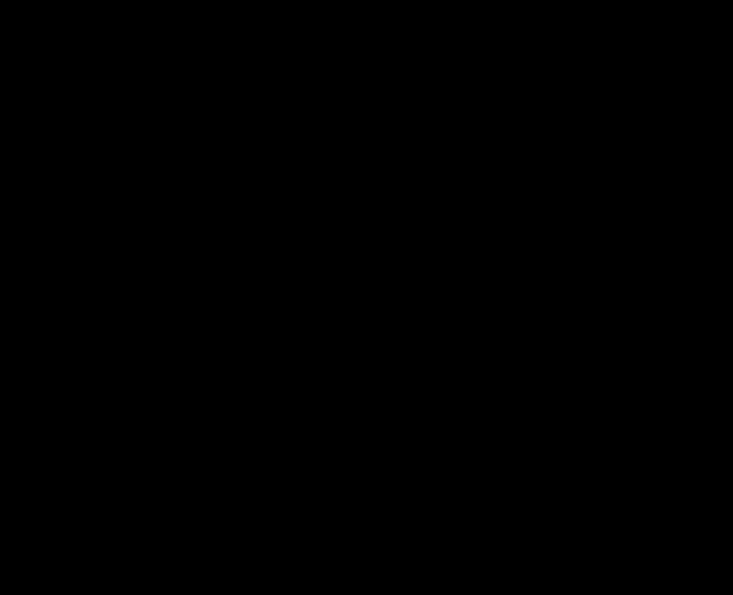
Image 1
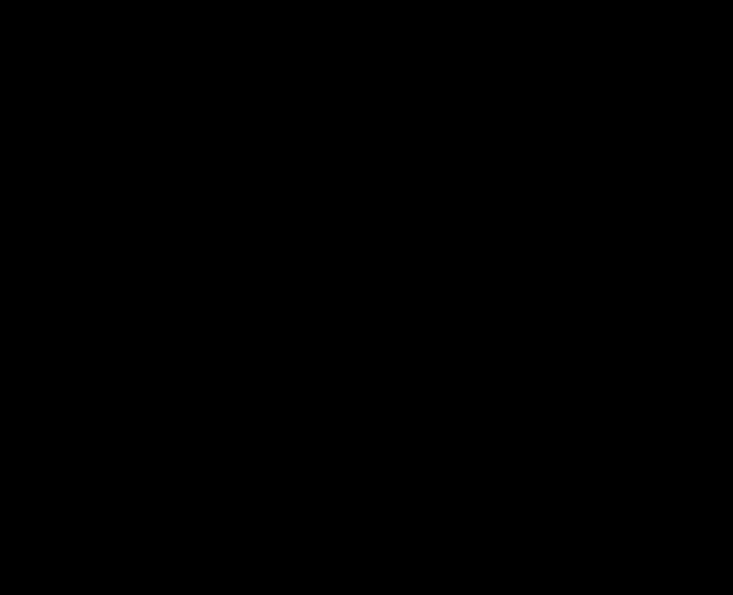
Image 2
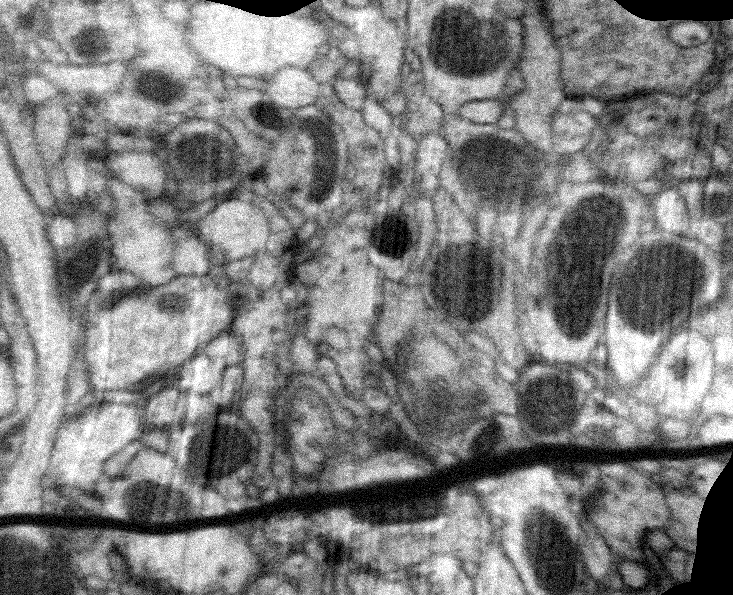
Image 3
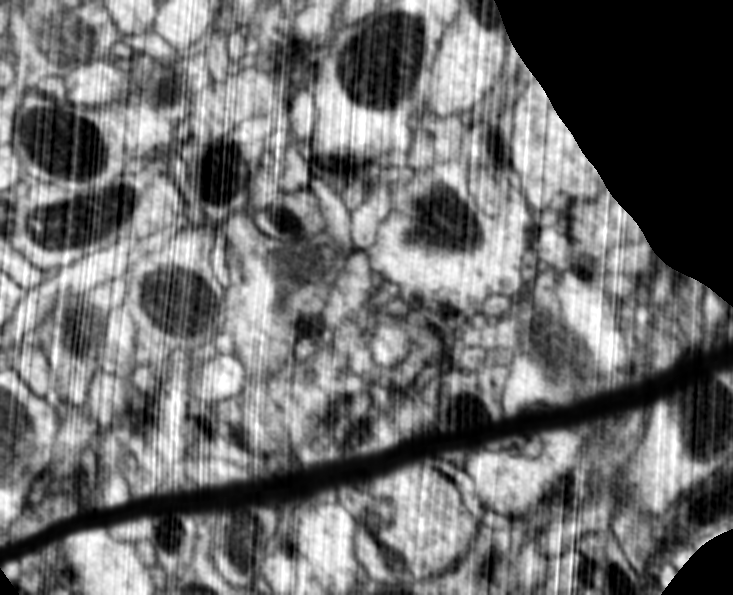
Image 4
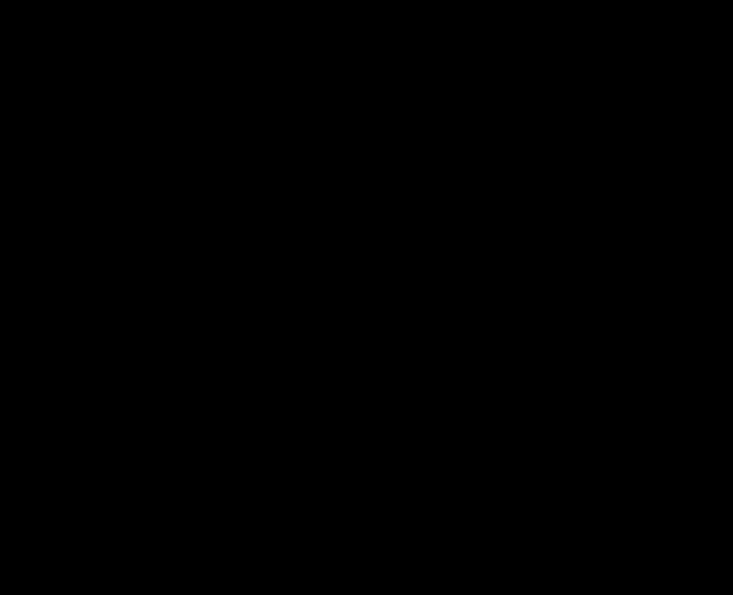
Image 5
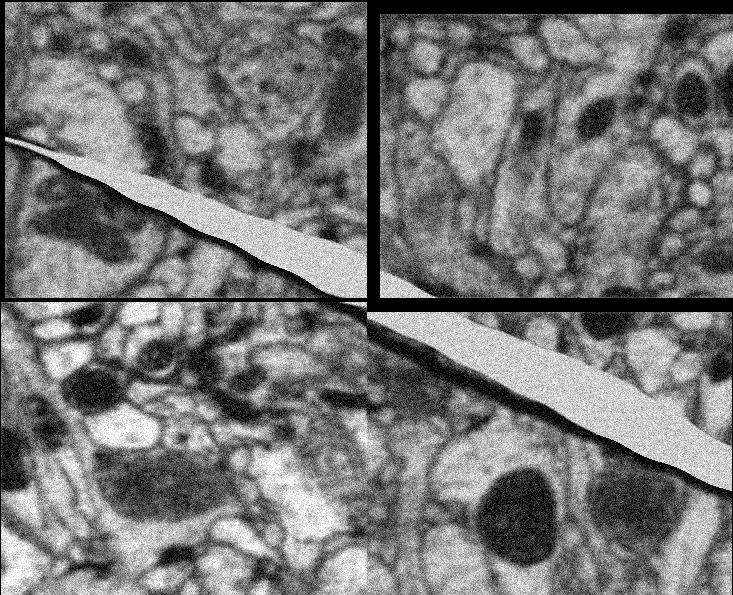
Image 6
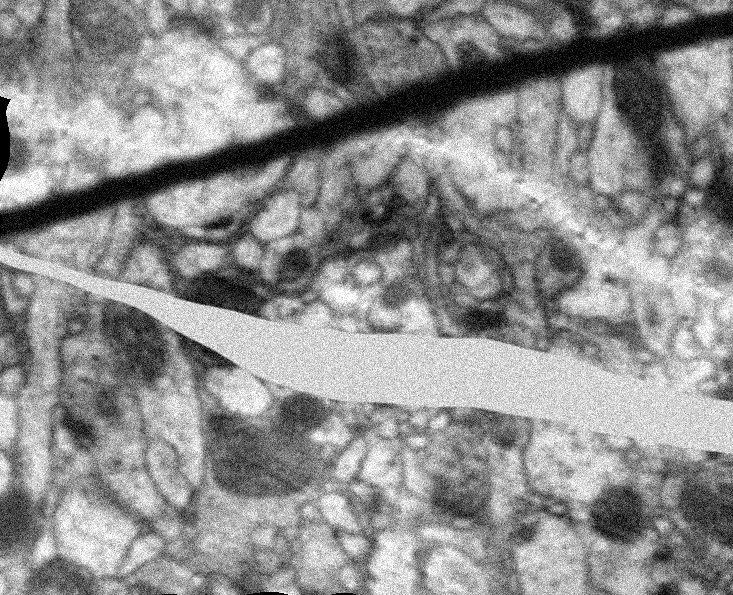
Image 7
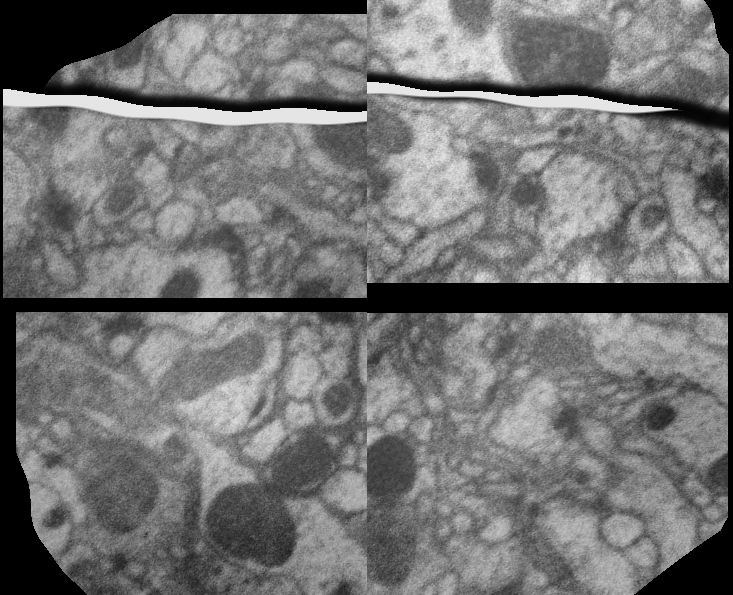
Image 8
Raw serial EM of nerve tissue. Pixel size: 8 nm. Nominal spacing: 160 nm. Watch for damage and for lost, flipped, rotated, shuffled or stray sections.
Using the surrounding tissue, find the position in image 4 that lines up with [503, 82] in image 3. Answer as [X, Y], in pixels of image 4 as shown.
[3, 378]

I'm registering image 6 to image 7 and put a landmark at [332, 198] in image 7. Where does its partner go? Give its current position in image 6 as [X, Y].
[191, 292]

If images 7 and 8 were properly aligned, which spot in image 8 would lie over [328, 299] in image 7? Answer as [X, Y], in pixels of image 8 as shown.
[367, 415]

